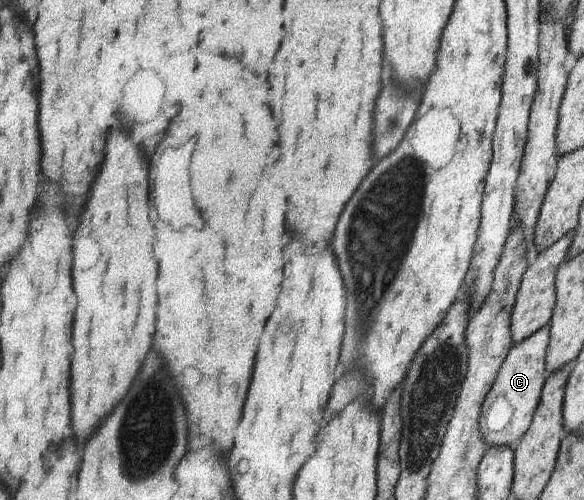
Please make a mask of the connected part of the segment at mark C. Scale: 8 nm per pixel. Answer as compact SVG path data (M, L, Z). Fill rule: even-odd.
M549 324L529 335L524 341L514 344L499 367L498 375L490 393L482 405L481 435L490 447L509 447L524 435L531 424L532 415L538 405L541 389L547 379L544 359L549 337Z

